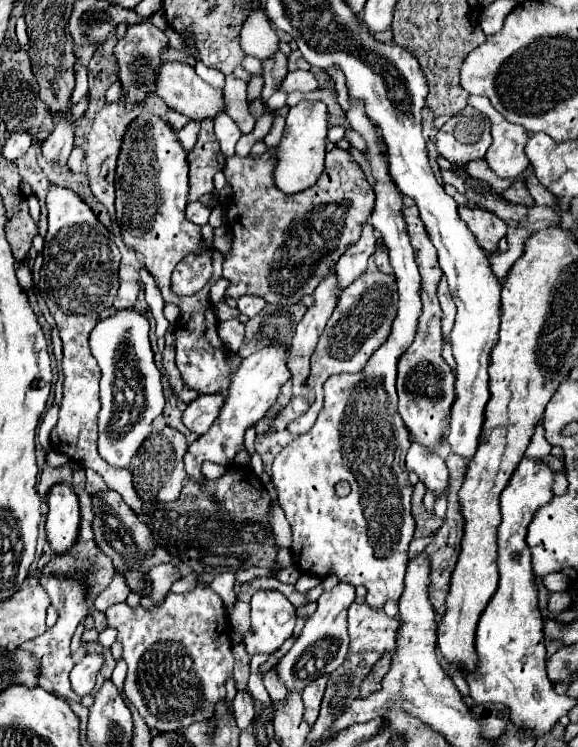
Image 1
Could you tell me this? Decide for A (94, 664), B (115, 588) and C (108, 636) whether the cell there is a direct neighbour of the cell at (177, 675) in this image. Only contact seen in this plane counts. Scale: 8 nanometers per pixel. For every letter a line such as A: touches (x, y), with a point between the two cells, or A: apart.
A: apart
B: touches (113, 605)
C: touches (115, 628)

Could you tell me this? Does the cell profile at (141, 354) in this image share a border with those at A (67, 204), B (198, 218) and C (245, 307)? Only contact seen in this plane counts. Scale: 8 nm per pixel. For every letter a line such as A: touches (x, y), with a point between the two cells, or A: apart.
A: touches (99, 403)
B: apart
C: apart

